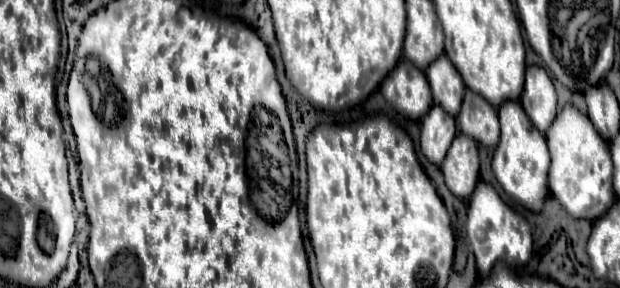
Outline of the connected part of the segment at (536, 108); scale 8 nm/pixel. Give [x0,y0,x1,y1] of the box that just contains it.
[520,65,556,133]

